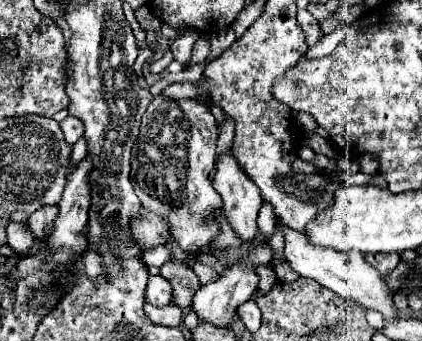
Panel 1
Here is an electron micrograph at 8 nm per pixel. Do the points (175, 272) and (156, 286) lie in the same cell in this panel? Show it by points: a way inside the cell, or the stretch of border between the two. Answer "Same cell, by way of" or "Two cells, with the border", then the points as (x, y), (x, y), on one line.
Two cells, with the border (160, 274), (163, 277), (166, 277), (167, 281), (170, 281), (170, 284), (173, 286), (174, 304)

